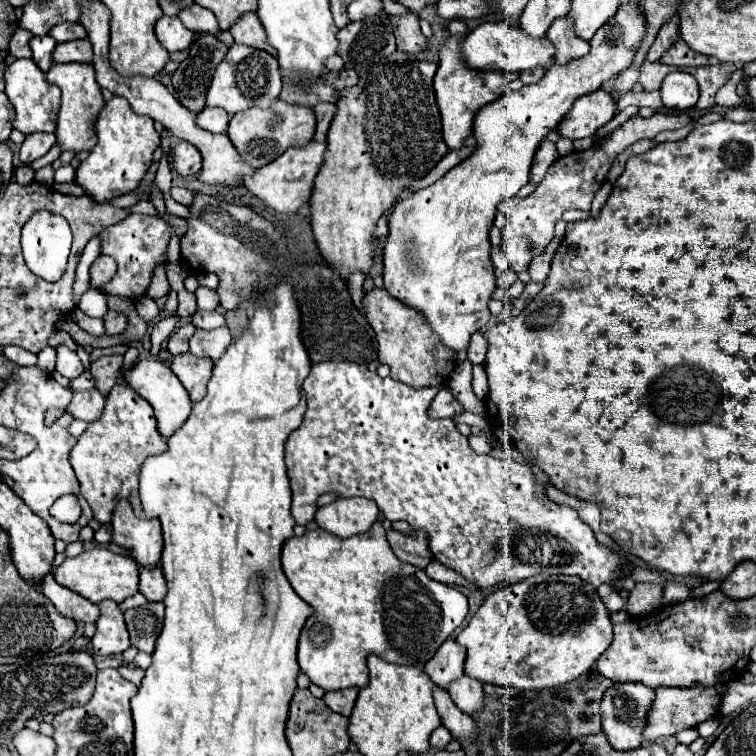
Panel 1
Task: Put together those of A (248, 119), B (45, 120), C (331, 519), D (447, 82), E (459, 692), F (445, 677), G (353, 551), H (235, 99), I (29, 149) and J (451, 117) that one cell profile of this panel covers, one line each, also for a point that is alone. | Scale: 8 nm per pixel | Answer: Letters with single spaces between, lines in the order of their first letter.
A
B
C
D J
E
F
G
H
I

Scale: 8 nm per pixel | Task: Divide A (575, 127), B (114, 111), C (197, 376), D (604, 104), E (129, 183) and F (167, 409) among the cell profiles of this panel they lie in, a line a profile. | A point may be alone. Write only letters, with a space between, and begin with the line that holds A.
A D
B E
C
F

